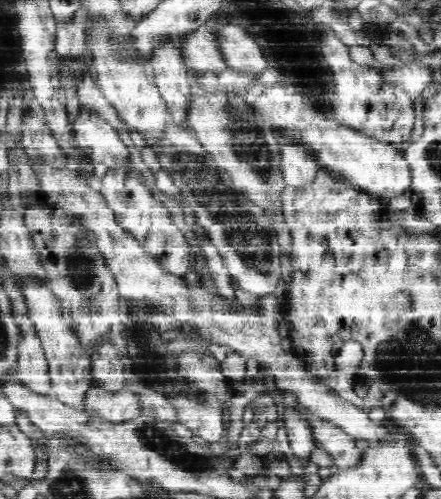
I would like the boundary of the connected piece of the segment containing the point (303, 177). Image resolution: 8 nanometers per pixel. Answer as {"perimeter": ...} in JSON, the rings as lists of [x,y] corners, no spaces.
{"perimeter":[[[285,143],[285,179],[291,187],[305,187],[317,179],[319,165],[305,147]]]}

